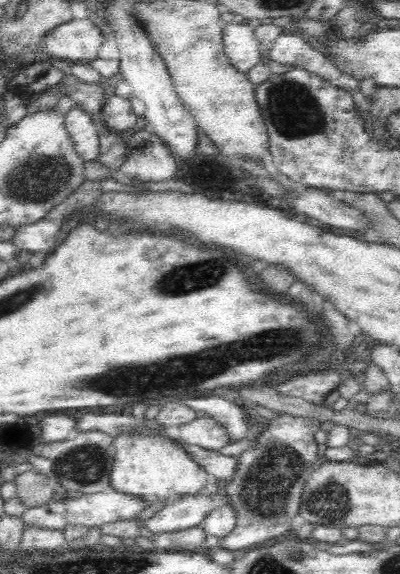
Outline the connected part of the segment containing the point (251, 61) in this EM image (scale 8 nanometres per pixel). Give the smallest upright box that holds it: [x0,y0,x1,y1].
[224,19,261,74]

